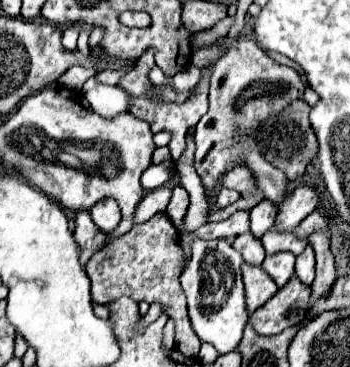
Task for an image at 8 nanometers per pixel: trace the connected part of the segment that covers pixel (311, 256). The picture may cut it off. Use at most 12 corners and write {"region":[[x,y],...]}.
{"region":[[311,244],[297,256],[295,274],[303,284],[315,278]]}

